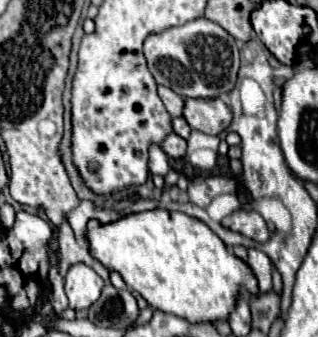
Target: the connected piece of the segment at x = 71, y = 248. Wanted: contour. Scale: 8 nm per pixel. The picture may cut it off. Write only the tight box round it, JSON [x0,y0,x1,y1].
[58,221,110,283]

